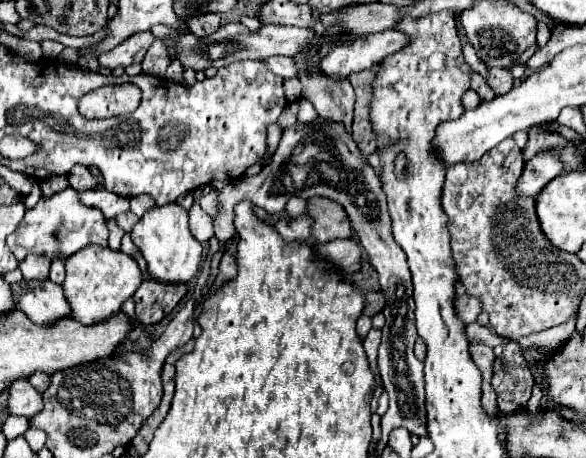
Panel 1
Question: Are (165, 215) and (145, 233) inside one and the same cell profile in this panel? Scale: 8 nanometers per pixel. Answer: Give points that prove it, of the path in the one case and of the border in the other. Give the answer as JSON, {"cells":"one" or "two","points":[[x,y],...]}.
{"cells":"one","points":[[153,224]]}

